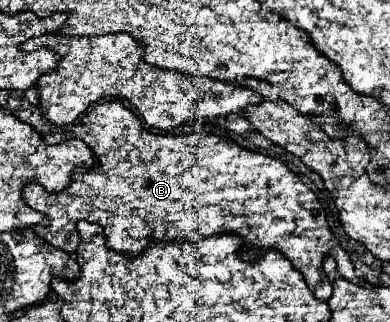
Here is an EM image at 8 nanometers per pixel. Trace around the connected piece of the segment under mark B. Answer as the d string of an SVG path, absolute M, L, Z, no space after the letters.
M106 101L102 105L96 105L92 111L84 113L80 117L80 123L76 123L70 129L70 135L82 139L96 153L100 161L96 173L80 171L72 175L72 185L58 195L48 193L38 183L30 183L24 189L24 201L32 209L50 217L48 227L32 226L34 233L44 241L48 241L50 245L60 247L66 253L74 253L76 223L80 219L98 223L104 229L106 245L112 251L132 257L140 255L150 241L164 241L164 243L202 241L210 235L234 233L244 239L244 247L240 249L244 261L256 263L258 253L268 249L280 251L304 275L308 287L320 301L328 301L332 297L332 285L322 271L324 257L336 259L338 273L342 277L346 277L348 281L362 283L362 279L354 275L354 265L348 253L340 247L338 239L332 235L330 225L326 221L326 211L320 205L318 197L280 159L248 151L238 143L234 143L232 139L204 131L186 133L186 135L150 133L148 129L142 127L141 121L118 101Z

